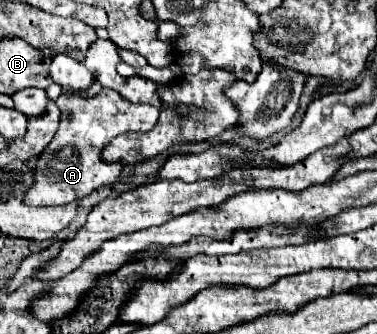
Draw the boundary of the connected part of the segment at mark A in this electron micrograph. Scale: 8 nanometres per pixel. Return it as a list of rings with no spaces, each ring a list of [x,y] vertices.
[[[103,88],[95,98],[79,98],[73,94],[61,94],[57,98],[57,106],[61,110],[59,128],[51,140],[51,144],[39,156],[39,164],[35,170],[35,184],[27,192],[27,202],[31,206],[45,204],[65,204],[77,198],[87,196],[89,192],[113,184],[123,170],[123,164],[107,164],[101,160],[103,148],[119,134],[125,132],[145,132],[151,130],[159,118],[159,110],[151,104],[131,104],[123,100],[119,92],[111,88]]]

